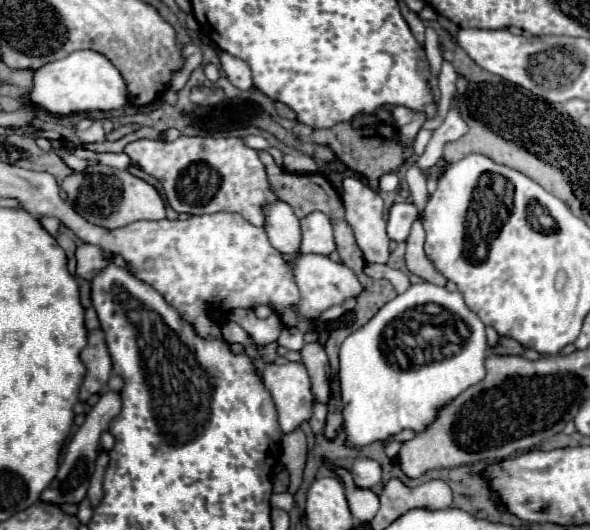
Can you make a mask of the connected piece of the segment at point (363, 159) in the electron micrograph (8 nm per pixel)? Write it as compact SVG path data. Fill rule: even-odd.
M339 122L333 128L323 128L323 130L313 130L313 142L317 144L327 144L335 150L337 158L345 162L351 170L359 172L361 176L367 176L373 182L373 188L377 190L377 178L385 172L397 172L403 166L403 158L409 156L411 152L405 152L399 146L399 136L393 128L383 126L383 138L379 136L363 136L363 132L355 130L349 122Z

